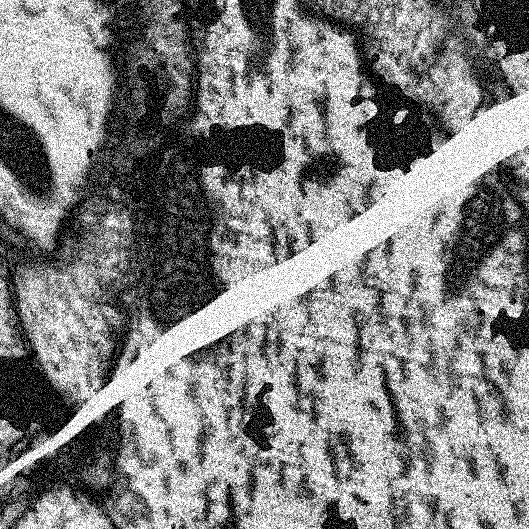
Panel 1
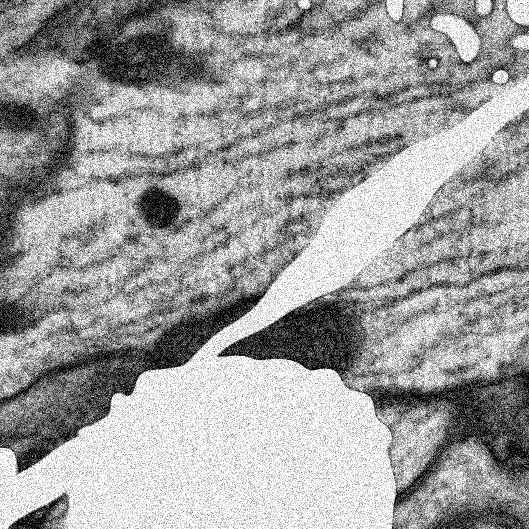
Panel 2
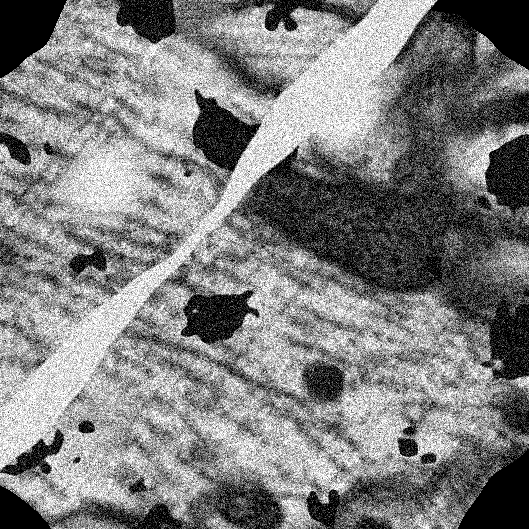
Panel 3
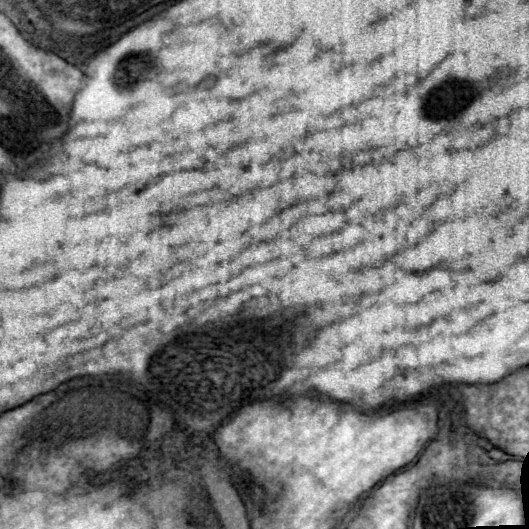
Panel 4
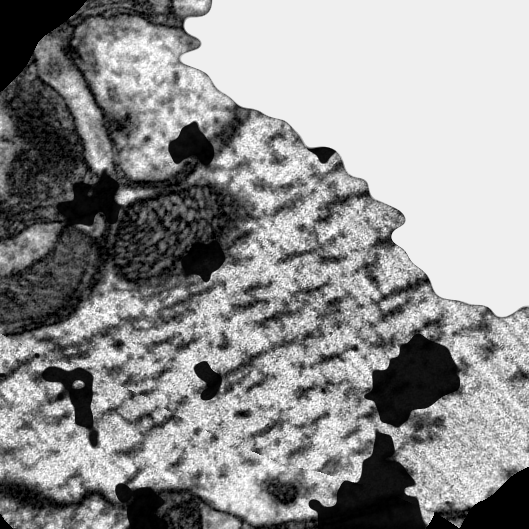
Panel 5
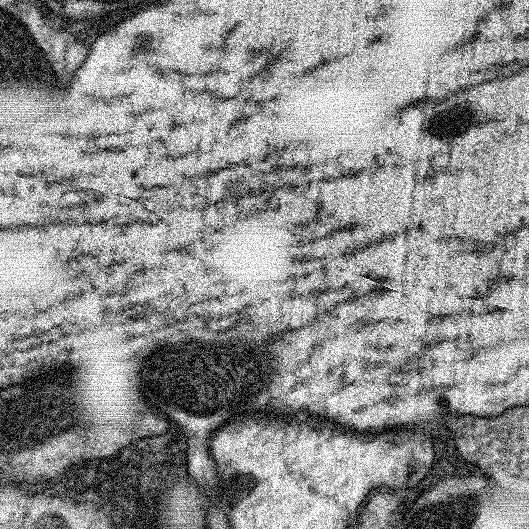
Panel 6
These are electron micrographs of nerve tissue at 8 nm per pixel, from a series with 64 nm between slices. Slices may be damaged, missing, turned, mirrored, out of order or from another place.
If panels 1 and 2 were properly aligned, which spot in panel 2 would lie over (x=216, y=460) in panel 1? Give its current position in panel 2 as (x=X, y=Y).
(x=460, y=292)

